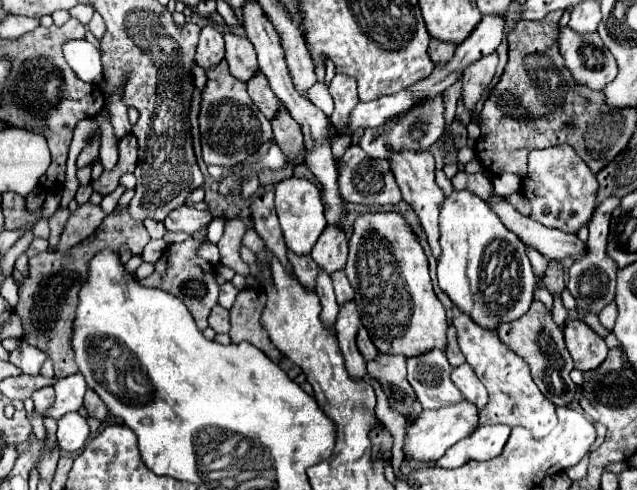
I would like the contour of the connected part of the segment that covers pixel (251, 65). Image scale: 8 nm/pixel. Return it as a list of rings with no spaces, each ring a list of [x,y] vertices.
[[[225,32],[225,60],[229,64],[229,70],[235,78],[239,80],[247,80],[255,70],[257,70],[257,58],[255,58],[255,50],[251,46],[251,42],[245,36],[237,36],[233,32]]]

